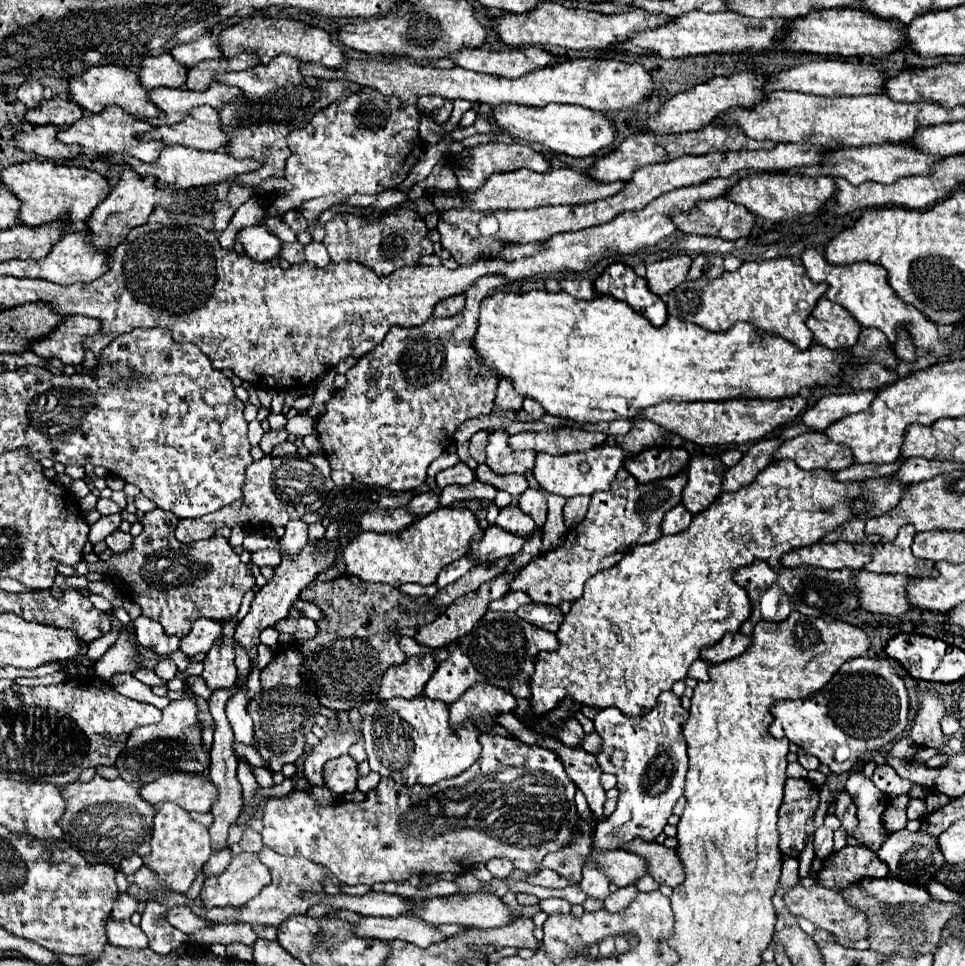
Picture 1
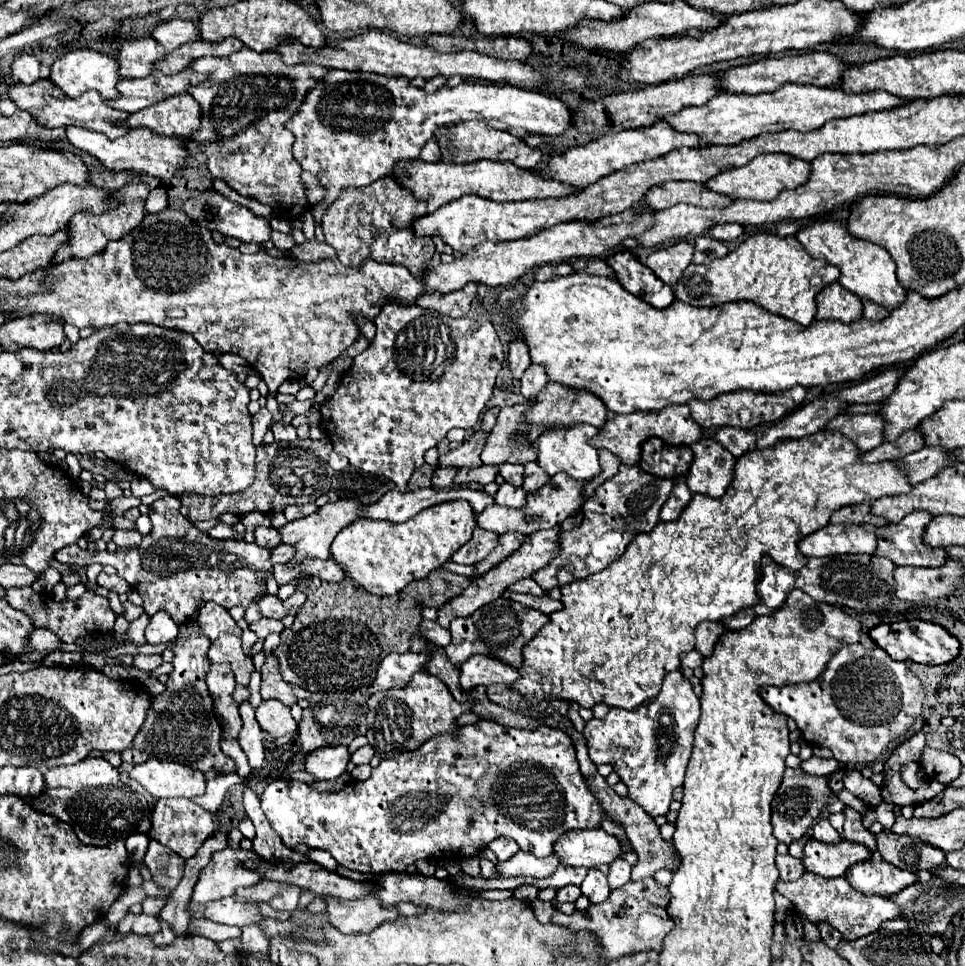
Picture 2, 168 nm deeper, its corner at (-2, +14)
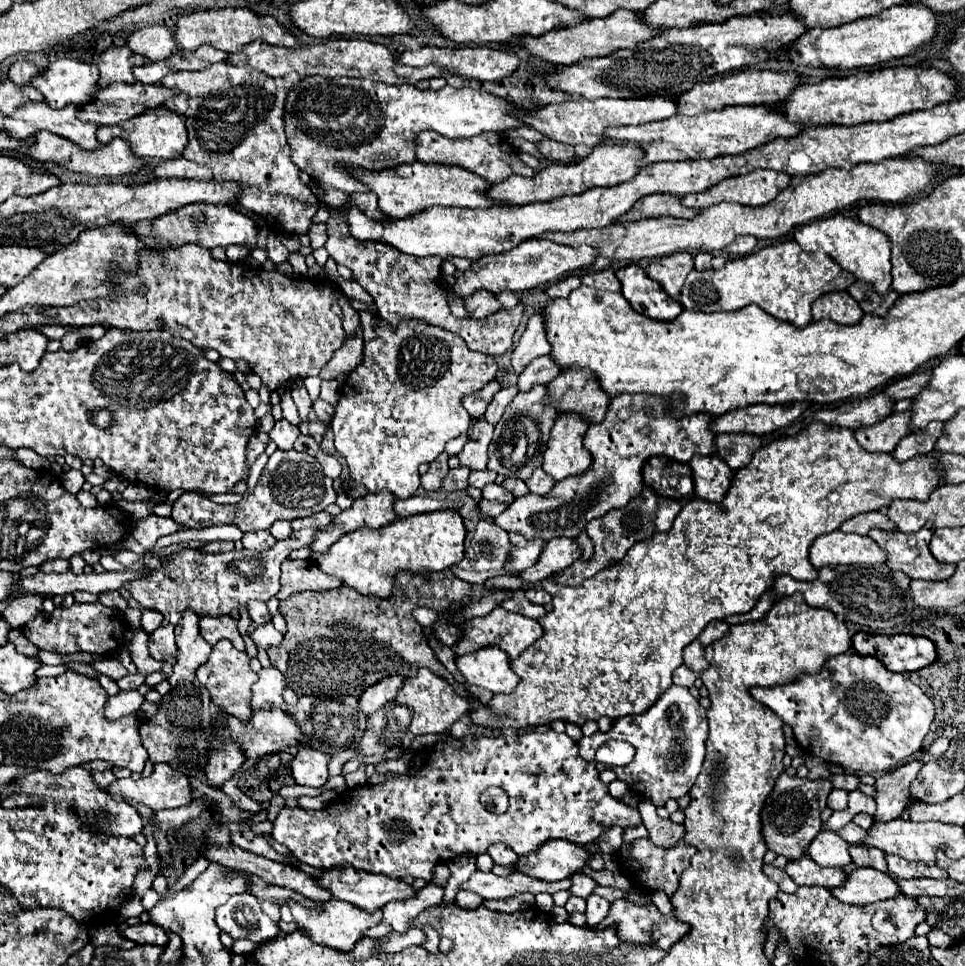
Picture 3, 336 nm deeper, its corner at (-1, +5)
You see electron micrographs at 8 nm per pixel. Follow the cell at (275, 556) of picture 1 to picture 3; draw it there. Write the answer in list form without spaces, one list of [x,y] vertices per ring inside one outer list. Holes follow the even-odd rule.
[[[249,531],[243,535],[243,547],[245,549],[251,549],[251,551],[265,551],[265,549],[271,549],[275,545],[275,537],[269,533],[269,531]]]

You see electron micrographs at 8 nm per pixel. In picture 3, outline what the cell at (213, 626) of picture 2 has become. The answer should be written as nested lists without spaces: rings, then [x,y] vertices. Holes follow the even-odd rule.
[[[217,615],[217,617],[201,617],[199,619],[201,635],[209,645],[215,645],[221,639],[229,639],[235,649],[245,649],[243,637],[237,631],[237,621],[229,615]]]

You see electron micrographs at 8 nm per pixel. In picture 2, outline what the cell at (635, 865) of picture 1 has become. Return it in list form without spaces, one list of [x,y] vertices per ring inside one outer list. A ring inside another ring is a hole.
[[[594,828],[560,836],[554,842],[552,854],[558,856],[564,866],[596,868],[600,864],[612,864],[622,854],[622,848],[616,836],[606,834],[602,828]]]

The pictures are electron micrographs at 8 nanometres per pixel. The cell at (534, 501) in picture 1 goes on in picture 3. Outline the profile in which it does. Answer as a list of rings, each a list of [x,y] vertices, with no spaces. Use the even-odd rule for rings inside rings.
[[[535,469],[533,475],[531,475],[525,483],[527,483],[529,491],[531,491],[531,493],[537,493],[537,495],[545,495],[545,493],[549,493],[549,491],[553,489],[553,485],[555,485],[553,477],[549,477],[543,469]]]

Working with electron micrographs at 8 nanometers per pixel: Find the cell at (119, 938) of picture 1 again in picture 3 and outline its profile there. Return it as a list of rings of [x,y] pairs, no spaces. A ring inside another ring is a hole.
[[[139,923],[135,927],[127,927],[123,935],[135,943],[151,943],[163,947],[167,943],[167,933],[163,927],[153,923]]]

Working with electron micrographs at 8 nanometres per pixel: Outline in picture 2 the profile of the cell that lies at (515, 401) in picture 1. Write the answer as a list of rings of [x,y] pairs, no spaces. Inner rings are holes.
[[[512,340],[510,342],[508,362],[510,362],[510,370],[516,378],[520,378],[524,374],[524,370],[530,366],[530,354],[528,354],[524,340]]]

